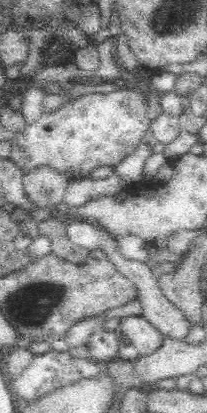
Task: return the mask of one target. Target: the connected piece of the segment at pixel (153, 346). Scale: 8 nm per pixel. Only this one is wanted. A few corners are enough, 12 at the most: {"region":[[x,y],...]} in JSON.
{"region":[[142,316],[121,318],[117,330],[138,356],[152,354],[165,338]]}

